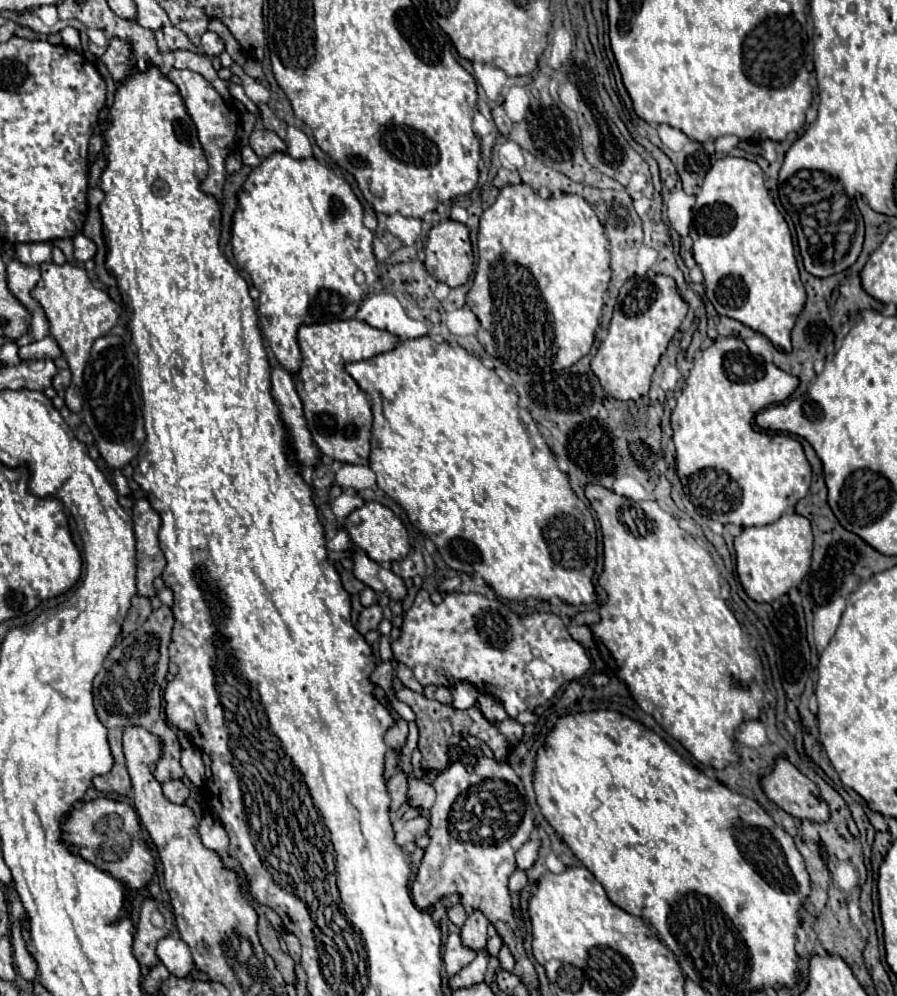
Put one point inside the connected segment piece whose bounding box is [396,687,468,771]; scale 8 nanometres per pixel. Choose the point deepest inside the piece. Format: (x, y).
(432, 717)

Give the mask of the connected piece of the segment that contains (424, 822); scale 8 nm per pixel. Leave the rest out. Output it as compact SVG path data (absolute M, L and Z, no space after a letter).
M418 815L418 817L406 821L406 823L396 831L396 843L398 843L400 847L404 847L406 843L422 837L422 835L426 833L426 829L428 829L428 819L424 819L424 817Z

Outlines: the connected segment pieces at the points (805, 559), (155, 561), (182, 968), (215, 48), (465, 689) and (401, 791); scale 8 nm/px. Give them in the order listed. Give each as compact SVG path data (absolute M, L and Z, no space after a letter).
M782 515L776 523L764 527L746 527L734 539L736 571L740 583L750 599L756 603L772 603L786 595L788 589L798 587L810 569L812 559L812 531L810 521L802 515Z
M140 497L132 507L134 533L136 533L136 581L138 595L152 597L156 595L152 581L162 575L166 567L166 559L158 547L158 531L160 531L160 515L150 507L150 503Z
M174 937L160 939L156 947L156 955L164 963L164 967L176 977L186 977L194 965L190 949L182 939L174 939Z
M206 31L206 33L202 35L202 51L204 51L208 57L216 57L216 55L220 55L220 53L224 51L224 43L222 43L222 39L220 39L216 33Z
M456 683L452 689L452 697L454 697L454 707L458 709L468 709L472 705L476 705L476 697L478 697L478 689L474 685L468 683Z
M398 771L386 785L388 785L390 799L392 799L392 803L390 803L390 811L398 811L400 805L406 801L406 787L408 787L408 783L406 783L406 775L404 775L402 771Z

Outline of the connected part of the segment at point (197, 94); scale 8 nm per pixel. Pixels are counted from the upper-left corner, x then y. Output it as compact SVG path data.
M172 69L168 75L166 75L174 85L178 85L180 89L180 95L186 103L186 109L188 109L188 115L192 117L192 121L196 123L196 129L198 129L198 139L202 143L202 149L204 149L204 155L208 159L208 175L206 179L202 181L200 189L206 193L206 195L212 195L216 199L222 197L222 187L224 187L224 179L226 179L226 169L224 169L224 159L226 155L230 153L232 145L234 145L234 135L236 135L236 125L238 125L238 113L232 111L232 107L220 97L220 93L212 87L212 83L208 83L202 75L194 73L194 71L178 71L178 69Z

